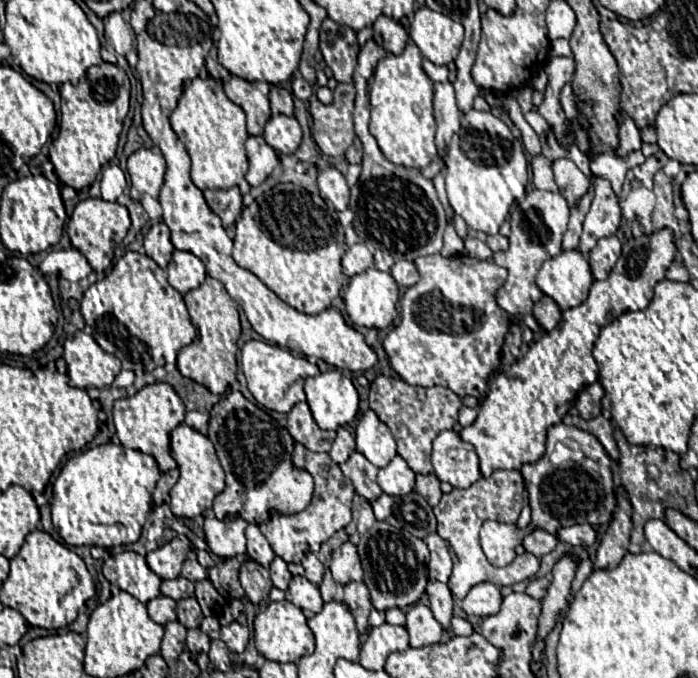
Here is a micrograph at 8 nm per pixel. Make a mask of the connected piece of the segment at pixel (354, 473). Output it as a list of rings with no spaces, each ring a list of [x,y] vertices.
[[[354,452],[348,458],[348,462],[342,464],[342,472],[352,480],[356,492],[362,498],[366,498],[368,502],[376,500],[382,494],[380,486],[376,484],[376,472],[378,472],[378,468],[374,468],[360,452]]]

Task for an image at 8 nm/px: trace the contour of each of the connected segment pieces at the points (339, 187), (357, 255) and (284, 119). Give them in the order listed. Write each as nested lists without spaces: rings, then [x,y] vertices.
[[[326,168],[318,174],[318,188],[320,188],[320,196],[322,200],[330,200],[330,204],[342,212],[348,208],[348,200],[350,200],[350,190],[346,184],[346,178],[336,170],[336,168]]]
[[[354,244],[346,250],[344,258],[342,258],[342,272],[346,276],[356,276],[360,272],[366,272],[368,268],[374,266],[374,258],[372,252],[364,246],[364,244]]]
[[[272,116],[264,128],[264,140],[280,156],[294,154],[302,142],[302,130],[294,116]]]

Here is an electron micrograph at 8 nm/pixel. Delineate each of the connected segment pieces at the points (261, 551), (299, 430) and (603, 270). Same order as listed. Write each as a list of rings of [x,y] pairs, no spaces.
[[[250,524],[246,528],[246,538],[248,538],[248,558],[256,560],[258,564],[264,564],[264,568],[270,568],[270,562],[274,560],[276,554],[272,552],[264,534],[260,532],[260,526]]]
[[[306,402],[296,404],[288,412],[288,426],[286,428],[296,442],[304,444],[312,452],[330,452],[332,442],[336,438],[336,432],[328,432],[328,430],[318,428]]]
[[[606,236],[598,240],[594,250],[590,250],[588,260],[590,260],[590,268],[596,280],[604,280],[610,274],[616,260],[620,258],[620,248],[622,246],[616,236]]]

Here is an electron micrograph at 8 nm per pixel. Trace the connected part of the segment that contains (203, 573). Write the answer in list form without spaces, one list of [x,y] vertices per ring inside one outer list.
[[[188,558],[188,560],[184,562],[182,576],[184,576],[186,580],[190,580],[190,582],[198,582],[198,580],[206,580],[206,578],[208,578],[208,570],[202,568],[196,558]]]

